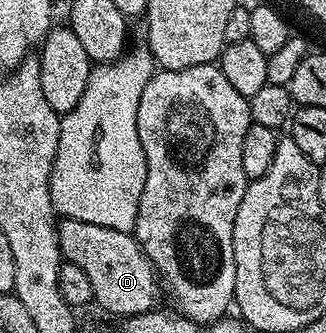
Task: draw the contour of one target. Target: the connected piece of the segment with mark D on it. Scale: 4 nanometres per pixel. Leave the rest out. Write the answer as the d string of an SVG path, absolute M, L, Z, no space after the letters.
M63 218L57 226L63 260L84 269L88 281L92 281L97 306L117 317L139 315L159 306L160 276L131 232L108 229L102 223L68 218Z

